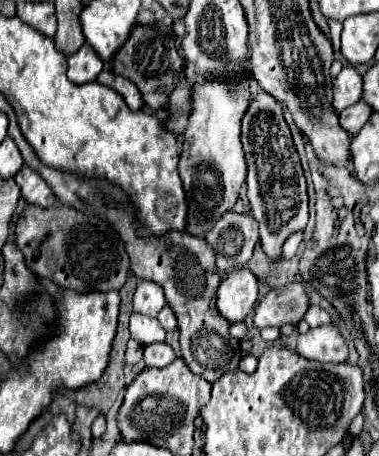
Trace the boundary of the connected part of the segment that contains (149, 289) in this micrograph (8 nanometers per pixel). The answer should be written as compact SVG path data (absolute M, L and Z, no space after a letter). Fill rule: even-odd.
M142 281L134 293L134 313L156 317L158 311L166 305L164 291L158 283Z

